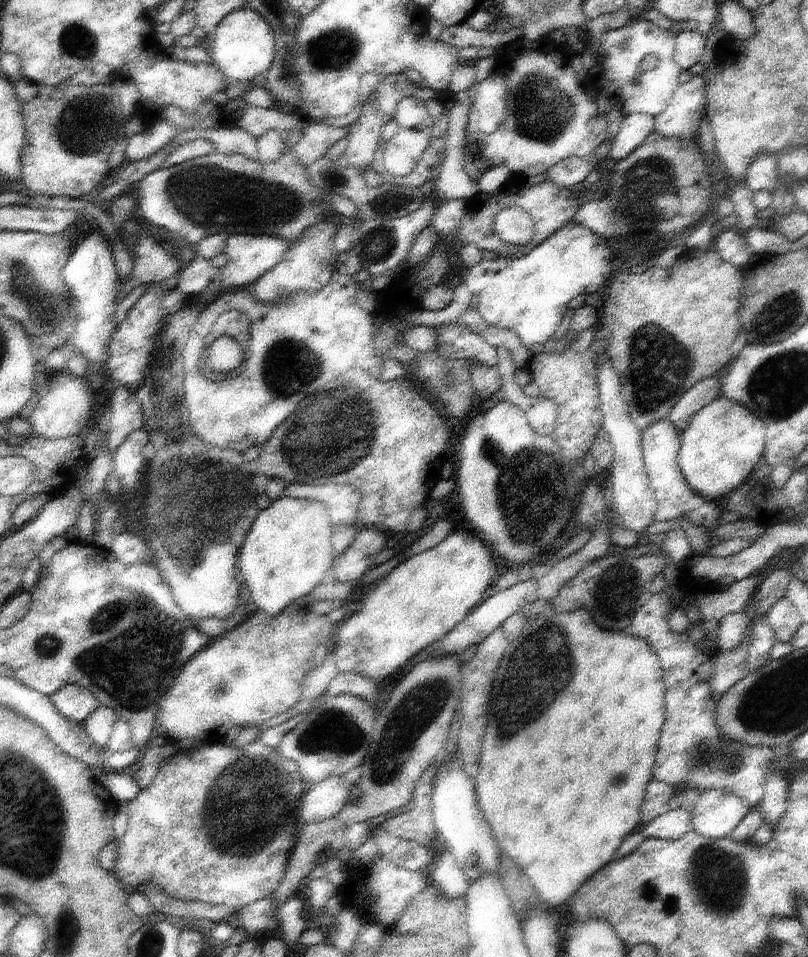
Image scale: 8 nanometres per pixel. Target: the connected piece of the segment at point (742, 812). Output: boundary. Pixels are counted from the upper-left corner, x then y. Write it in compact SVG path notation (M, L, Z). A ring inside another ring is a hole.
M705 790L693 804L693 830L705 838L725 838L751 812L747 800L723 790Z

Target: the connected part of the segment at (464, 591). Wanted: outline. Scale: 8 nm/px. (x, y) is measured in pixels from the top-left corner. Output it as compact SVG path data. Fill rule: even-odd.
M457 528L447 534L433 548L403 560L397 568L393 568L385 578L375 582L375 588L363 598L359 604L359 612L341 624L335 632L335 642L331 644L337 672L359 672L367 676L375 684L383 682L389 674L397 672L409 658L419 652L425 652L437 640L443 640L449 630L453 630L461 620L465 620L481 602L487 598L489 586L493 586L491 576L495 576L495 564L487 546L477 538L477 534L469 528Z

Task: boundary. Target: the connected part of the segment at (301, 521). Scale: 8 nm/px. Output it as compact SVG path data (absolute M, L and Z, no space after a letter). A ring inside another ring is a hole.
M281 496L265 510L259 510L237 554L239 580L251 594L255 610L277 616L289 604L309 596L313 588L323 584L333 560L331 522L325 504Z

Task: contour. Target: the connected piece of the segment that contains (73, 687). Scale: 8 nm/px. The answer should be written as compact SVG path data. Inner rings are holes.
M69 684L63 686L61 690L57 690L51 696L55 708L71 722L79 722L83 724L97 708L99 708L99 700L87 690L81 688L79 684Z

